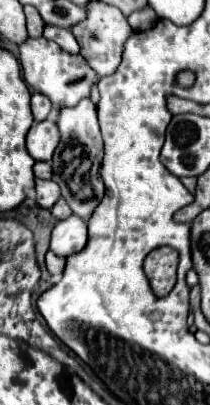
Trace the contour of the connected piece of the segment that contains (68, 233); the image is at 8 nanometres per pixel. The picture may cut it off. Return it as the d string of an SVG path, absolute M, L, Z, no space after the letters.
M71 215L69 219L63 219L55 225L51 235L51 251L59 257L69 257L79 251L83 251L87 245L87 223Z

